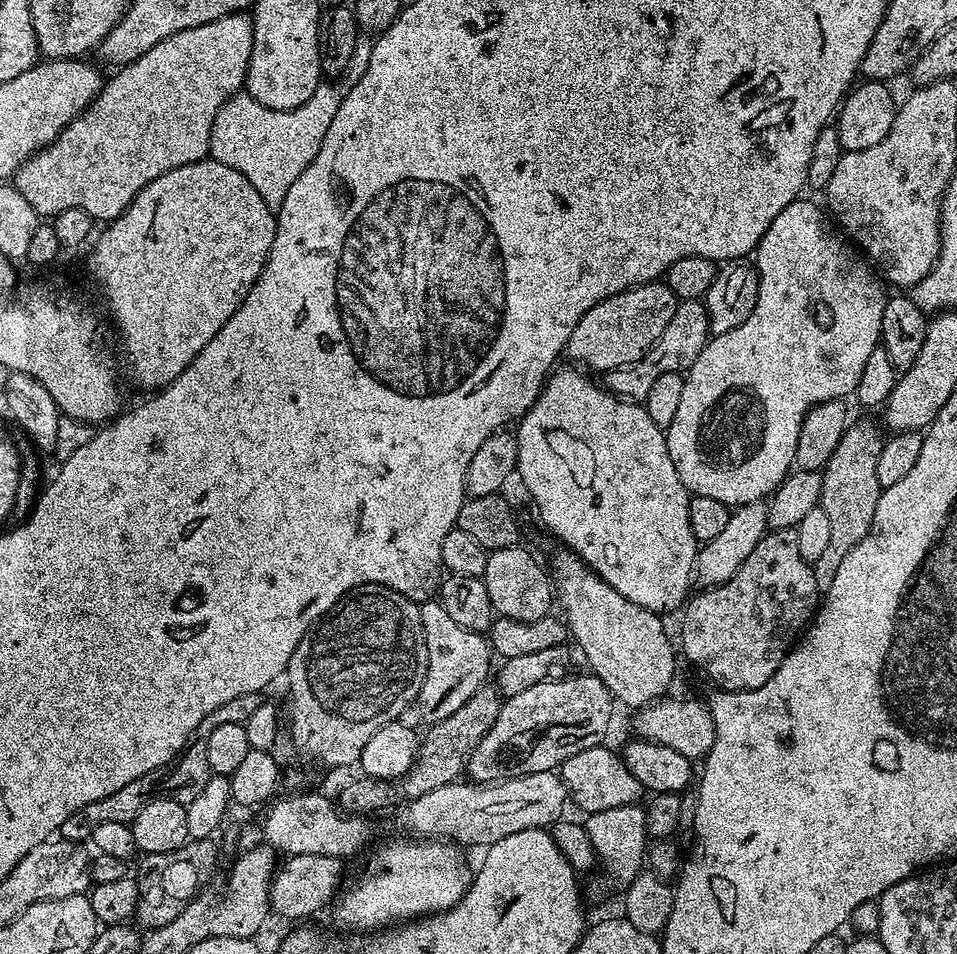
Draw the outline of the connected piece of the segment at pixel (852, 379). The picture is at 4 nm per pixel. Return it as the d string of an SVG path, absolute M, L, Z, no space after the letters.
M798 198L790 202L790 206L786 206L786 210L782 210L782 214L774 218L774 222L770 222L770 230L766 230L766 234L762 234L758 242L754 253L754 267L756 273L760 275L760 285L758 286L758 302L754 302L754 310L750 310L750 318L746 318L742 326L726 334L712 336L708 345L702 350L702 354L698 354L694 366L690 366L684 376L682 399L677 412L674 413L674 422L670 422L666 435L674 470L678 470L678 478L686 485L692 496L718 498L718 502L729 506L767 501L777 486L788 477L788 473L793 471L798 450L798 430L802 430L802 422L808 411L815 404L821 404L827 400L851 397L858 386L858 378L862 378L862 370L866 366L866 358L870 358L870 350L874 350L880 344L882 310L886 299L885 285L878 279L869 261L858 254L857 249L833 227L825 209L821 205L820 209L818 205L804 199Z

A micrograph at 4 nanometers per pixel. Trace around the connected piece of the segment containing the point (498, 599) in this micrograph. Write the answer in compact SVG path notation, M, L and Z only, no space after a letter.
M517 544L491 551L482 579L497 615L514 618L515 621L532 622L551 613L554 586L549 573L546 570L545 573L537 560L522 547L523 545Z

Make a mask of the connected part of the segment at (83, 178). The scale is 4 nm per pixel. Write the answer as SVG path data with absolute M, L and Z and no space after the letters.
M244 12L170 34L170 38L158 42L158 46L150 46L150 50L134 62L123 65L117 76L109 75L105 79L88 109L75 116L55 142L24 162L14 177L16 189L40 218L51 218L62 214L62 210L77 208L86 210L96 222L117 220L154 178L209 155L214 118L222 105L245 87L251 49L252 17Z

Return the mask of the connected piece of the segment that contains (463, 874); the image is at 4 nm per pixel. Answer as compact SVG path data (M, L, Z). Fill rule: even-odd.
M404 840L382 845L365 862L364 873L339 893L334 909L342 927L380 930L411 922L453 908L468 893L474 872L471 867L468 869L461 845L446 840Z

